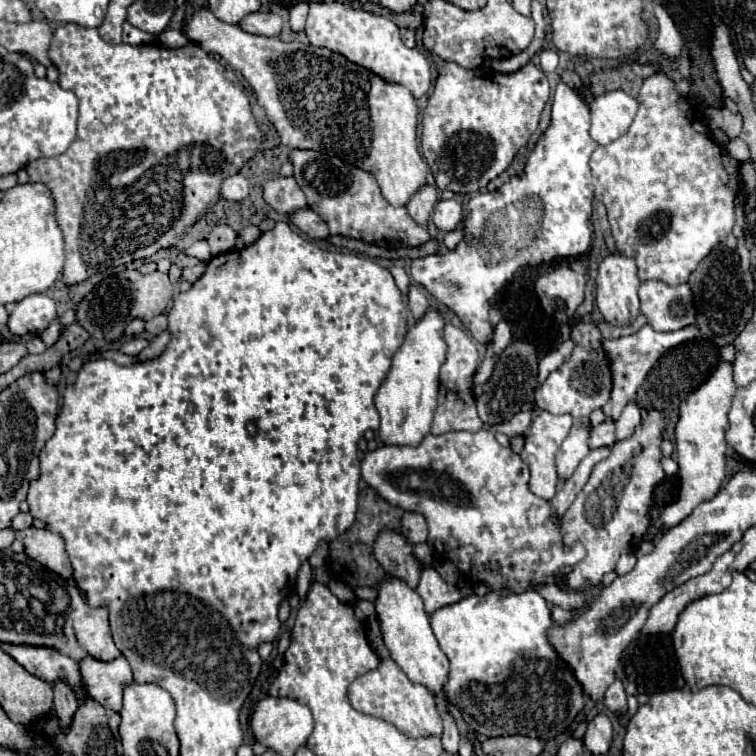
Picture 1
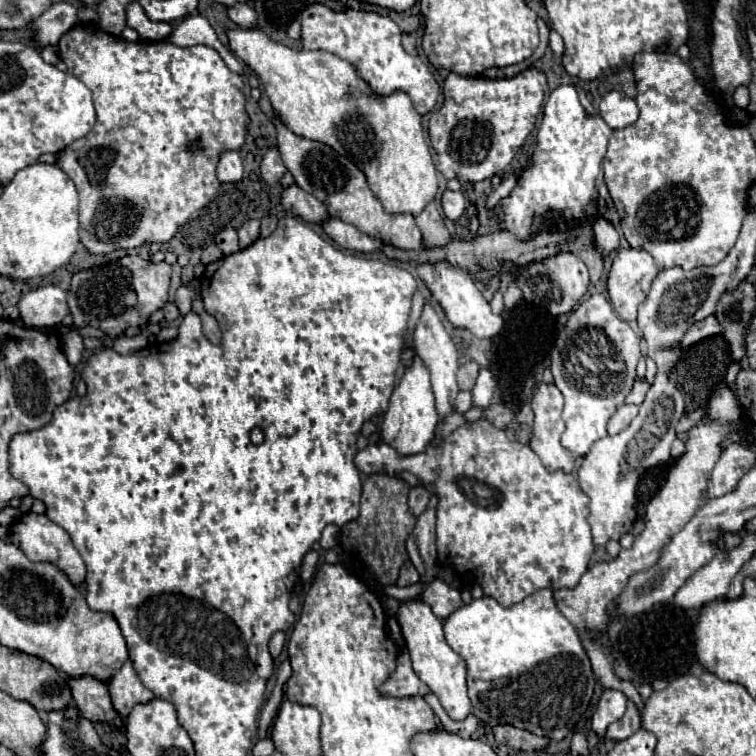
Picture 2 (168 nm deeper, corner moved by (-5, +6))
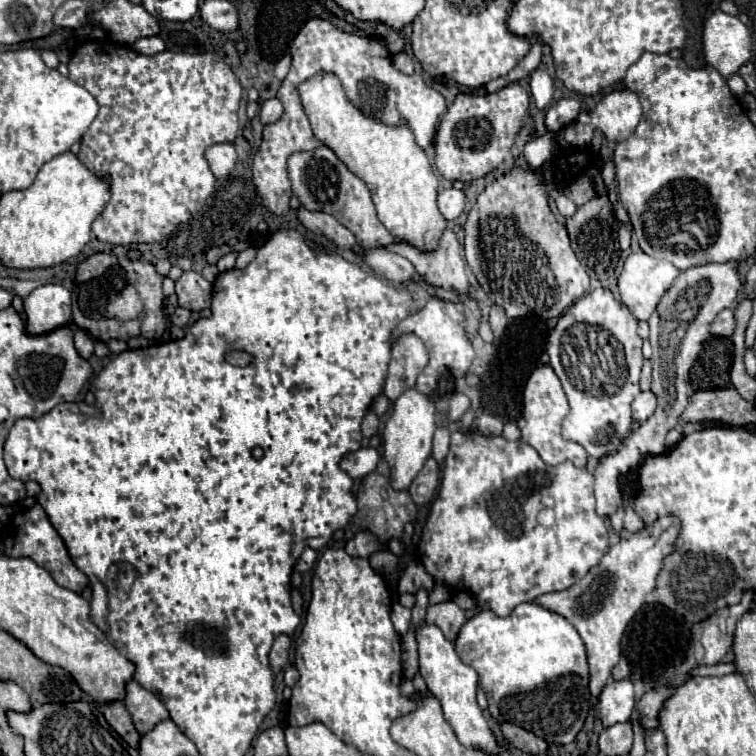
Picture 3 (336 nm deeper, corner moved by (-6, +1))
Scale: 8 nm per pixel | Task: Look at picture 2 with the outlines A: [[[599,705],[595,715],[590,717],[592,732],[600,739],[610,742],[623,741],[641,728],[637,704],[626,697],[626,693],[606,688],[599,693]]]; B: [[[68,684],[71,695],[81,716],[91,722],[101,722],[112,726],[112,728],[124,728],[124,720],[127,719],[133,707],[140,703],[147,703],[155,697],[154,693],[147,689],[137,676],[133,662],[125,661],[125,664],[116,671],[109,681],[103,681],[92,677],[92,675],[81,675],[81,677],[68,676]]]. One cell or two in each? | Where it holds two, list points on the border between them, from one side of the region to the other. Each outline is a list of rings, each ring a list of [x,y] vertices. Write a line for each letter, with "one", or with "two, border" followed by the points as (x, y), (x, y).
A: two, border (628, 699), (625, 703), (623, 714), (606, 729), (603, 735), (604, 738)
B: two, border (106, 683), (112, 707), (124, 719)

